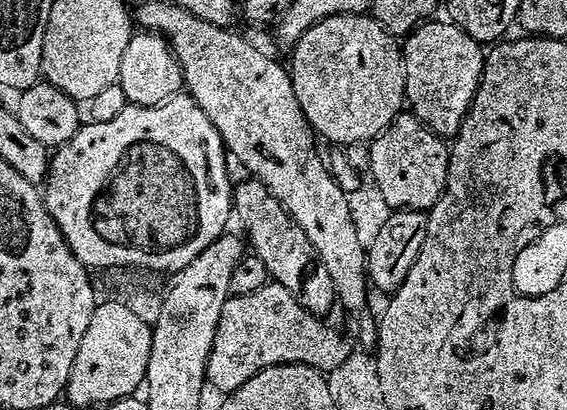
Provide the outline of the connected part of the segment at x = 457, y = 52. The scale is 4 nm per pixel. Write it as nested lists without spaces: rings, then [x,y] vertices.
[[[443,20],[444,22],[433,21],[419,25],[401,42],[402,74],[406,88],[404,101],[409,112],[413,113],[431,134],[442,139],[450,139],[457,133],[462,125],[463,117],[470,110],[470,104],[474,101],[478,90],[478,81],[482,78],[484,53],[478,50],[481,49],[479,42],[473,41],[457,25],[447,23],[445,20]]]

